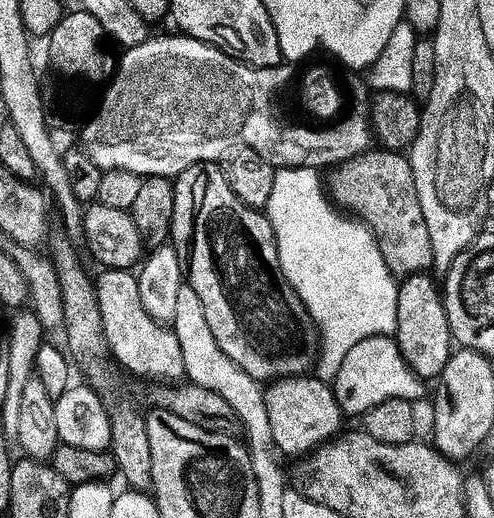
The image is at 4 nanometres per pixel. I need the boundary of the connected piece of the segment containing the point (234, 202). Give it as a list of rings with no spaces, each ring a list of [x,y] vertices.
[[[214,162],[201,163],[183,172],[176,180],[171,192],[175,196],[174,212],[172,218],[170,241],[176,247],[176,253],[187,273],[187,286],[199,294],[199,299],[203,301],[203,310],[207,313],[207,322],[211,326],[211,334],[215,334],[215,342],[219,342],[219,350],[235,362],[248,376],[258,382],[272,382],[274,380],[288,380],[291,376],[304,376],[314,371],[317,357],[321,350],[321,341],[318,339],[319,333],[317,325],[314,324],[311,314],[305,309],[305,304],[299,298],[299,294],[289,285],[287,278],[281,269],[279,262],[279,250],[277,249],[277,239],[275,230],[271,226],[268,215],[264,211],[247,206],[237,199],[235,190],[231,190],[230,182],[225,176],[224,169]]]

